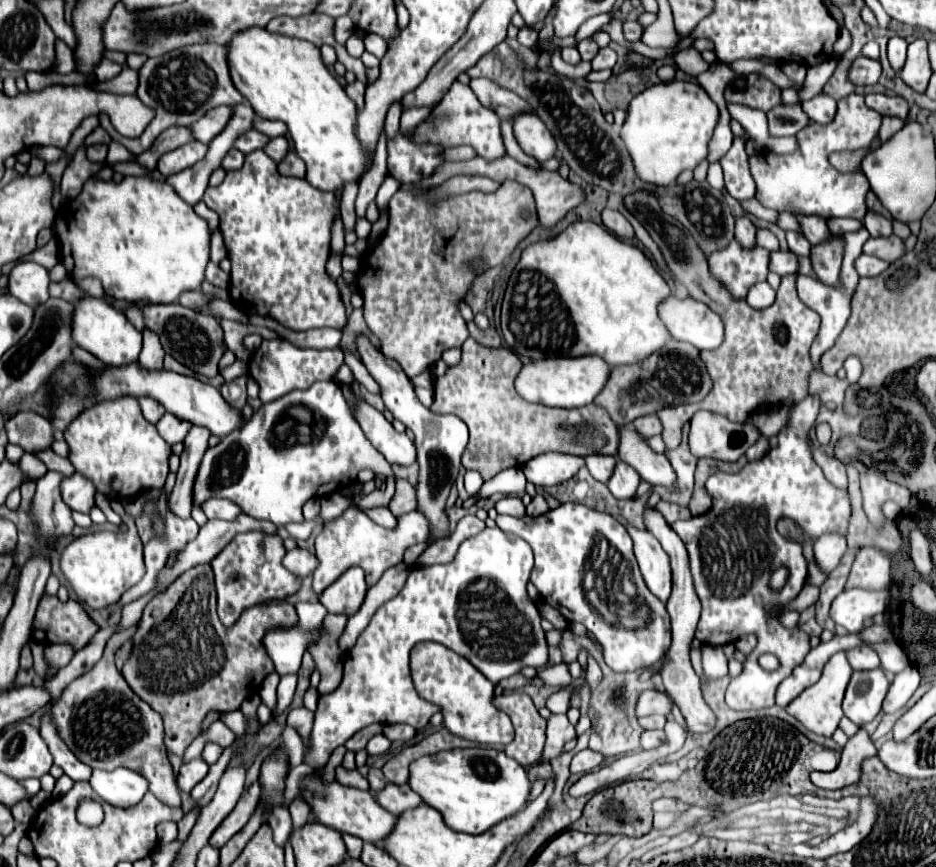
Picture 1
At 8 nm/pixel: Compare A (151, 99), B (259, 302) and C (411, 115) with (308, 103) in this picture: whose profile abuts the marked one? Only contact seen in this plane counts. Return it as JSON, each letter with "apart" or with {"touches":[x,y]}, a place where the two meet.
{"A":{"touches":[230,76]},"B":{"touches":[316,187]},"C":"apart"}

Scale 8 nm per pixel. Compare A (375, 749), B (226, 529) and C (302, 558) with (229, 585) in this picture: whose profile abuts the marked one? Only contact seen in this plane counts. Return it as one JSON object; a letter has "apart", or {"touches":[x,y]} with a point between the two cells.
{"A":"apart","B":{"touches":[236,536]},"C":{"touches":[288,569]}}

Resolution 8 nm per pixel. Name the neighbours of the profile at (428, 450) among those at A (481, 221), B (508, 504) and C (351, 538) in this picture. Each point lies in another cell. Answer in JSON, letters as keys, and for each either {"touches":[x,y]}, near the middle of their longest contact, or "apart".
{"A":{"touches":[394,361]},"B":"apart","C":{"touches":[425,520]}}

